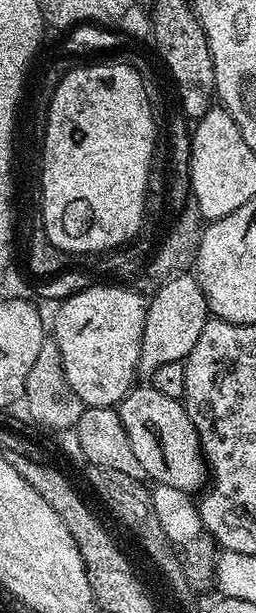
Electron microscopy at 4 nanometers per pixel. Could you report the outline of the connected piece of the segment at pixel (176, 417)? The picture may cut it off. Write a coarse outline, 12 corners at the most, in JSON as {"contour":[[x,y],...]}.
{"contour":[[138,384],[116,409],[151,483],[207,485],[185,405]]}

